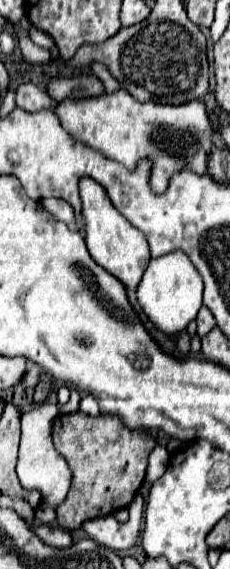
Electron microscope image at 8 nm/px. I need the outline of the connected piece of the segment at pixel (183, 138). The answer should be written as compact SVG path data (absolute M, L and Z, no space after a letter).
M22 83L18 87L16 105L26 111L38 111L44 107L52 109L76 141L100 151L112 161L122 163L128 171L134 171L140 159L150 159L150 189L158 195L168 189L170 177L176 171L188 169L198 175L208 171L208 155L214 147L214 127L202 101L190 101L184 105L158 105L150 101L140 103L126 89L118 89L102 97L66 99L62 103L54 103L54 99L34 83Z

